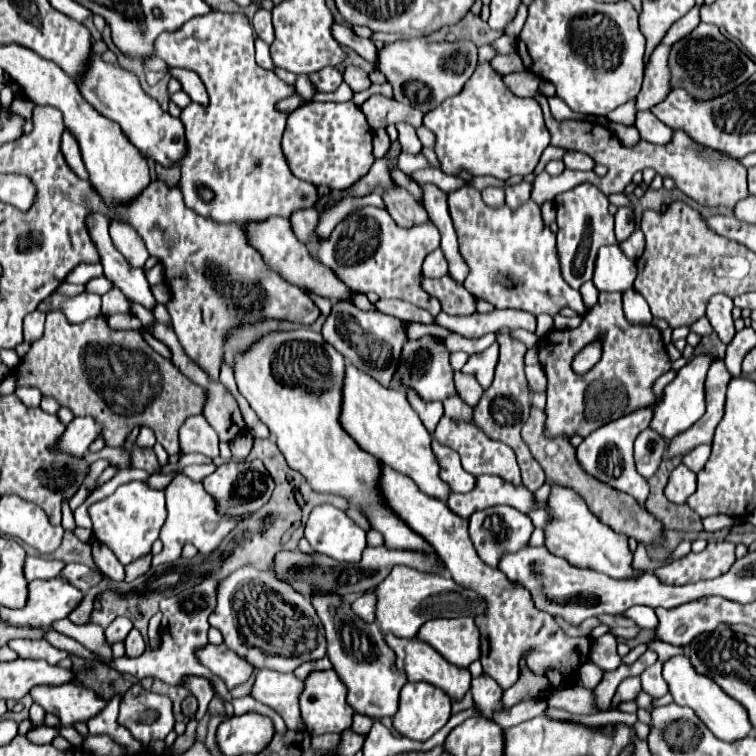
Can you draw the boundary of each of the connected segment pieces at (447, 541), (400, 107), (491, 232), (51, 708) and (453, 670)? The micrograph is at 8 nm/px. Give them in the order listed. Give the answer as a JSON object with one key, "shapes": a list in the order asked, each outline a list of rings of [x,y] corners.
{"shapes":[[[[380,463],[378,489],[382,493],[386,507],[392,513],[396,513],[396,517],[400,517],[414,533],[418,533],[432,545],[432,549],[448,567],[452,579],[458,585],[468,585],[470,589],[476,589],[488,601],[488,613],[484,617],[476,617],[476,625],[480,631],[480,663],[486,675],[490,675],[502,689],[508,689],[518,681],[518,675],[520,675],[518,649],[528,649],[526,665],[534,673],[544,675],[546,669],[560,669],[560,665],[564,665],[562,673],[564,675],[568,673],[568,677],[574,677],[574,669],[578,669],[584,661],[588,661],[590,639],[568,637],[550,613],[544,613],[534,607],[532,597],[524,587],[516,589],[516,585],[512,585],[504,577],[504,573],[500,573],[500,569],[484,565],[484,561],[480,561],[468,537],[466,519],[448,513],[448,507],[444,505],[444,501],[436,497],[428,497],[416,487],[412,479],[396,473],[384,463]]],[[[382,95],[370,97],[360,109],[366,115],[372,129],[380,129],[380,127],[384,129],[384,127],[396,125],[400,121],[406,121],[414,127],[420,127],[422,117],[424,117],[424,113],[418,111],[416,107],[404,105],[396,99],[388,99],[388,97],[382,97]]],[[[460,187],[448,193],[448,209],[460,243],[460,255],[468,265],[464,287],[478,299],[498,309],[522,309],[532,315],[556,315],[564,307],[586,313],[580,291],[574,291],[560,273],[556,235],[544,225],[540,205],[528,201],[518,209],[488,207],[480,191]]],[[[80,683],[36,687],[30,691],[30,695],[34,703],[44,707],[46,713],[58,715],[64,727],[70,727],[76,721],[88,721],[106,705],[104,699],[100,699],[96,693],[82,687]]],[[[388,633],[384,635],[386,643],[392,647],[392,651],[396,653],[396,663],[400,669],[406,671],[408,681],[426,681],[438,689],[442,689],[444,693],[448,693],[452,699],[462,699],[462,695],[470,689],[470,671],[468,669],[460,669],[452,663],[448,663],[440,653],[436,653],[436,649],[432,649],[428,643],[420,641],[420,639],[412,639],[412,641],[400,641],[396,635]]]]}

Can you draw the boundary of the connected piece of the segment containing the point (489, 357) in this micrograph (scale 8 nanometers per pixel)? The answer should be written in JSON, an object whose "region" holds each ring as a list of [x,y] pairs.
{"region":[[[492,343],[486,351],[472,355],[472,357],[468,359],[468,363],[462,367],[462,371],[474,375],[476,381],[478,381],[484,389],[488,389],[488,385],[490,385],[492,379],[494,379],[496,361],[498,361],[498,345]]]}

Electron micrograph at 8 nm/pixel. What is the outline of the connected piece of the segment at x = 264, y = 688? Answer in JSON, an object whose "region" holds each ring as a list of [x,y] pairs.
{"region":[[[260,669],[252,689],[252,697],[272,707],[284,719],[288,729],[304,729],[298,711],[298,697],[302,689],[304,683],[294,673]]]}

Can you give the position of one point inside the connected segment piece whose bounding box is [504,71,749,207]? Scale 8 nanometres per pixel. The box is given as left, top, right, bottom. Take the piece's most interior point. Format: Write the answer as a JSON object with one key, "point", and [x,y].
{"point":[711,179]}

